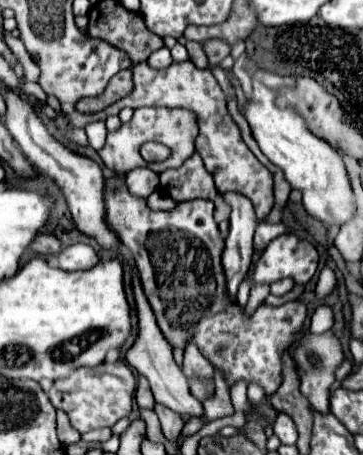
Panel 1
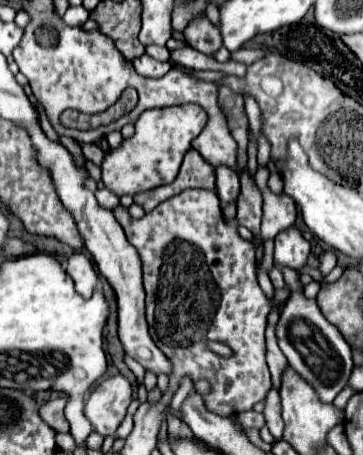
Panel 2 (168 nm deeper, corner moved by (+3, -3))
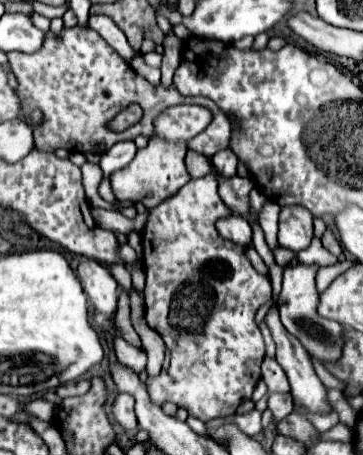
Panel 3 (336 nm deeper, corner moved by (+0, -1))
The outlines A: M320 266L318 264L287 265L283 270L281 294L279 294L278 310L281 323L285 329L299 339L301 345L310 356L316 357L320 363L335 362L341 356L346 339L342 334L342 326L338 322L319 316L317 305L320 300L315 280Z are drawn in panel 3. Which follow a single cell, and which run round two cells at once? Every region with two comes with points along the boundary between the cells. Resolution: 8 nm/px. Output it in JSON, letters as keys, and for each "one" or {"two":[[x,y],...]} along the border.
{"A":"one"}

